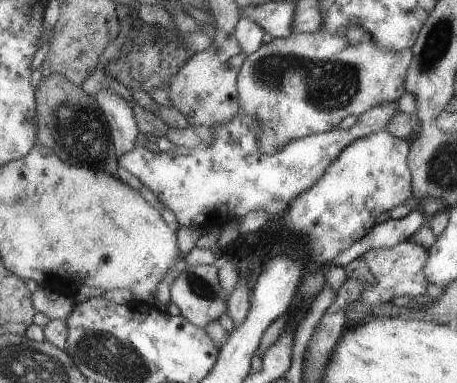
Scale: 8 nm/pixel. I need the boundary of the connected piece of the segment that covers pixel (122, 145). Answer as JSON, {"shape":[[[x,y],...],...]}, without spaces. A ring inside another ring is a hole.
{"shape":[[[107,87],[101,88],[94,97],[99,101],[105,115],[109,117],[117,146],[117,157],[121,157],[123,153],[127,153],[131,149],[137,149],[139,147],[137,135],[140,131],[128,101],[118,96],[117,91]]]}

